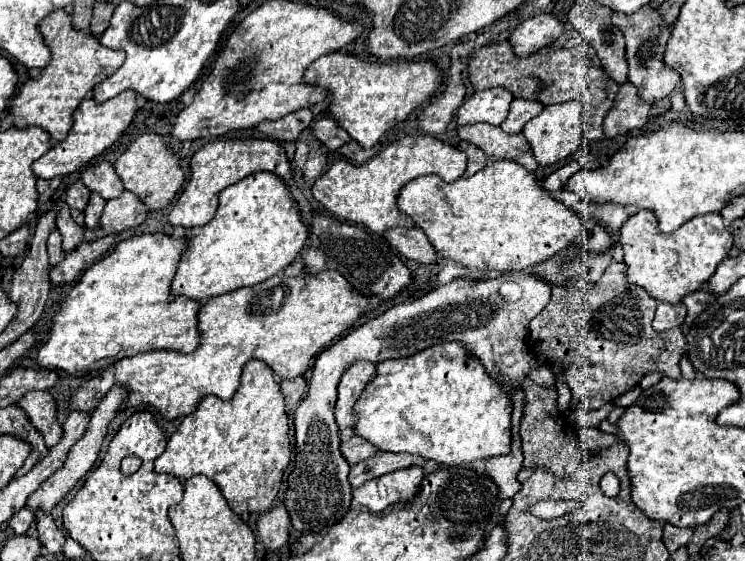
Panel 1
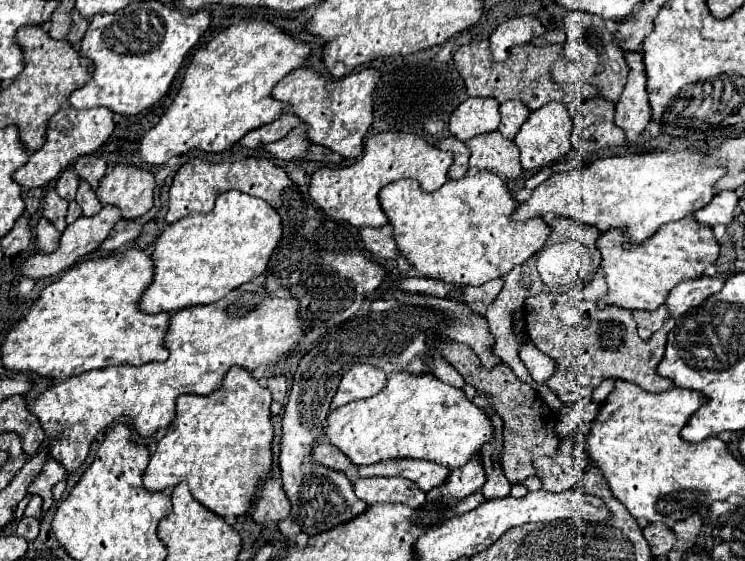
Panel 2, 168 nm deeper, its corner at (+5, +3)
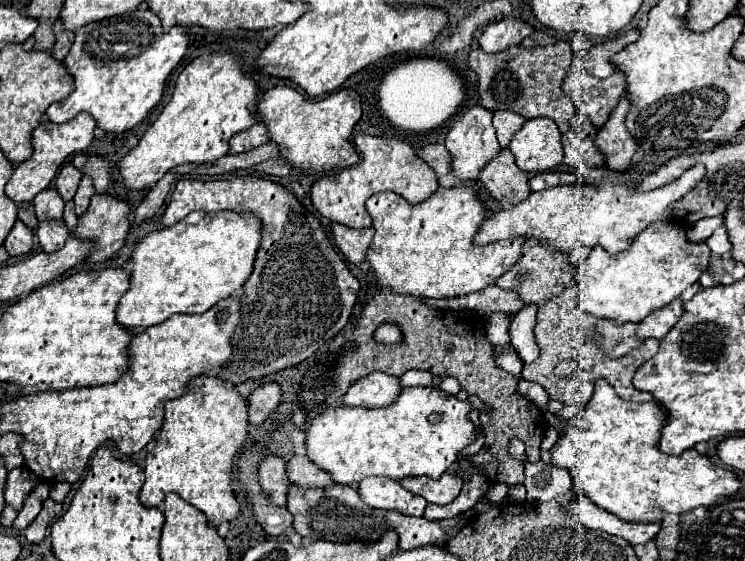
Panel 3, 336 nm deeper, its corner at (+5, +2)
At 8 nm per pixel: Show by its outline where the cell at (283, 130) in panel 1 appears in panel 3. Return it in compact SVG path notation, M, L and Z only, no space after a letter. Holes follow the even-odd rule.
M255 123L251 129L241 131L235 135L235 139L231 139L229 153L237 155L237 153L249 151L249 149L255 149L259 145L265 145L267 141L269 141L267 139L267 127L263 127L263 123Z

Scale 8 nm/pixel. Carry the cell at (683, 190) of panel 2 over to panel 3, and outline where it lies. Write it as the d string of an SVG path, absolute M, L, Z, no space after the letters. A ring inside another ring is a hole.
M695 165L673 183L667 183L653 191L639 191L635 185L627 187L618 183L549 187L547 191L531 193L525 201L513 205L509 211L493 213L481 225L479 233L475 235L475 243L487 245L491 241L525 235L531 239L547 241L551 247L569 253L579 243L585 243L587 247L601 245L609 253L621 253L627 251L635 235L645 231L651 223L661 219L671 219L675 203L685 193L689 193L703 179L703 175L705 175L703 165Z

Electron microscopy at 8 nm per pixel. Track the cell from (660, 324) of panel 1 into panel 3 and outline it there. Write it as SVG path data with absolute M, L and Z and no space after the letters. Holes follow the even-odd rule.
M599 319L595 327L601 335L601 347L607 351L609 357L621 357L645 343L645 339L635 339L635 327L639 327L639 323L617 325L611 323L611 319Z

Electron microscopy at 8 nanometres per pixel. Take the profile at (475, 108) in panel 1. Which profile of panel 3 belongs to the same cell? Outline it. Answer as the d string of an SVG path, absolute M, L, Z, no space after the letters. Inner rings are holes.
M481 105L467 107L463 115L457 117L451 131L445 137L445 147L453 155L453 173L461 181L467 179L479 179L479 169L499 153L499 141L495 139L495 127L493 127L493 111L487 111Z

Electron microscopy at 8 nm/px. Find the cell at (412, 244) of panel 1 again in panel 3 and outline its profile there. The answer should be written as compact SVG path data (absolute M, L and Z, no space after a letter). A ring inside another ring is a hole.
M339 223L331 225L333 229L333 237L335 237L335 245L341 249L341 253L345 255L347 261L359 265L365 261L367 257L367 247L371 245L371 239L375 235L373 227L367 229L351 229Z

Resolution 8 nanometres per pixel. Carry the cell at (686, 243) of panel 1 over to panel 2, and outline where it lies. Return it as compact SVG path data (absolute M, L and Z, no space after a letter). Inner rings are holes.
M693 214L661 226L651 238L637 246L623 242L619 230L609 230L597 240L597 248L601 252L601 270L609 288L607 296L599 298L599 306L619 306L625 310L659 308L671 288L681 280L703 276L719 256L719 244L715 242L711 228L699 224Z

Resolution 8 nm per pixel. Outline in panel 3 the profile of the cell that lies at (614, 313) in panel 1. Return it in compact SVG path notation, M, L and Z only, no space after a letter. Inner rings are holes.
M571 287L565 293L557 295L555 299L539 305L537 325L535 325L535 341L541 349L541 355L533 363L525 365L521 375L527 381L539 383L547 391L549 399L559 399L565 405L573 405L573 403L585 405L593 395L593 387L595 387L597 379L607 379L615 387L615 391L621 399L635 401L635 403L651 401L651 395L647 395L647 391L635 391L635 387L631 387L631 379L633 379L635 371L641 367L641 363L645 359L651 359L651 355L655 355L655 351L659 349L659 341L649 339L645 347L639 347L639 349L635 349L635 351L631 351L619 359L609 357L599 347L599 335L593 331L597 319L593 315L587 315L587 311L579 311L577 293L579 293L577 287ZM565 359L577 361L579 371L575 371L569 377L557 377L555 367Z

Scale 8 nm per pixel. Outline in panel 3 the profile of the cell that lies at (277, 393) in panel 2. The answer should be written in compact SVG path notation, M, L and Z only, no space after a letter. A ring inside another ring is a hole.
M275 381L259 385L251 395L249 395L249 421L251 425L261 425L267 415L277 409L281 401L281 387Z

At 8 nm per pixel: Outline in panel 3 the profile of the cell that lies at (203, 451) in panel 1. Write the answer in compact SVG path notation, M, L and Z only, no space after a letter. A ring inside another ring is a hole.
M201 375L193 379L189 391L167 401L165 421L157 435L153 453L145 459L145 483L141 487L141 503L157 507L165 495L175 491L187 503L205 513L211 527L231 521L241 513L235 495L235 461L249 437L249 403L237 387L227 387L221 377Z

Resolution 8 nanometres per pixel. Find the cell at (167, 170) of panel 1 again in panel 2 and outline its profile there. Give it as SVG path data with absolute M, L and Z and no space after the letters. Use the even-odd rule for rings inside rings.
M119 164L103 178L95 194L103 206L117 206L121 218L131 220L151 210L155 186L155 176L149 170Z

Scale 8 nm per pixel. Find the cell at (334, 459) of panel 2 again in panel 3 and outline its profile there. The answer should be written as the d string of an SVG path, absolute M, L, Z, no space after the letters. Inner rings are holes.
M295 455L287 461L287 473L289 481L301 487L331 487L331 475L327 475L323 469L315 467L307 455Z

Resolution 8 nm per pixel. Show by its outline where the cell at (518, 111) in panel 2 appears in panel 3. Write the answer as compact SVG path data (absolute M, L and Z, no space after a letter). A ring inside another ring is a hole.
M495 111L493 125L497 129L497 141L501 147L507 147L511 137L521 129L525 119L521 115L515 115L513 111Z

